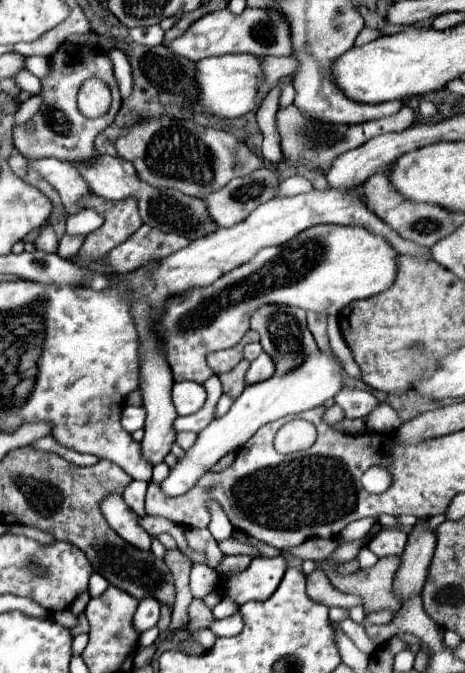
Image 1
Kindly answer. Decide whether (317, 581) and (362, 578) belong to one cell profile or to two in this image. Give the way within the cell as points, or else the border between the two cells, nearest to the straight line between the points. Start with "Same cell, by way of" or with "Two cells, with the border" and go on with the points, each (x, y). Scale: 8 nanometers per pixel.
Two cells, with the border (322, 562), (320, 568), (327, 575), (333, 587), (336, 587), (343, 593), (361, 596), (364, 599), (364, 605), (362, 606)

